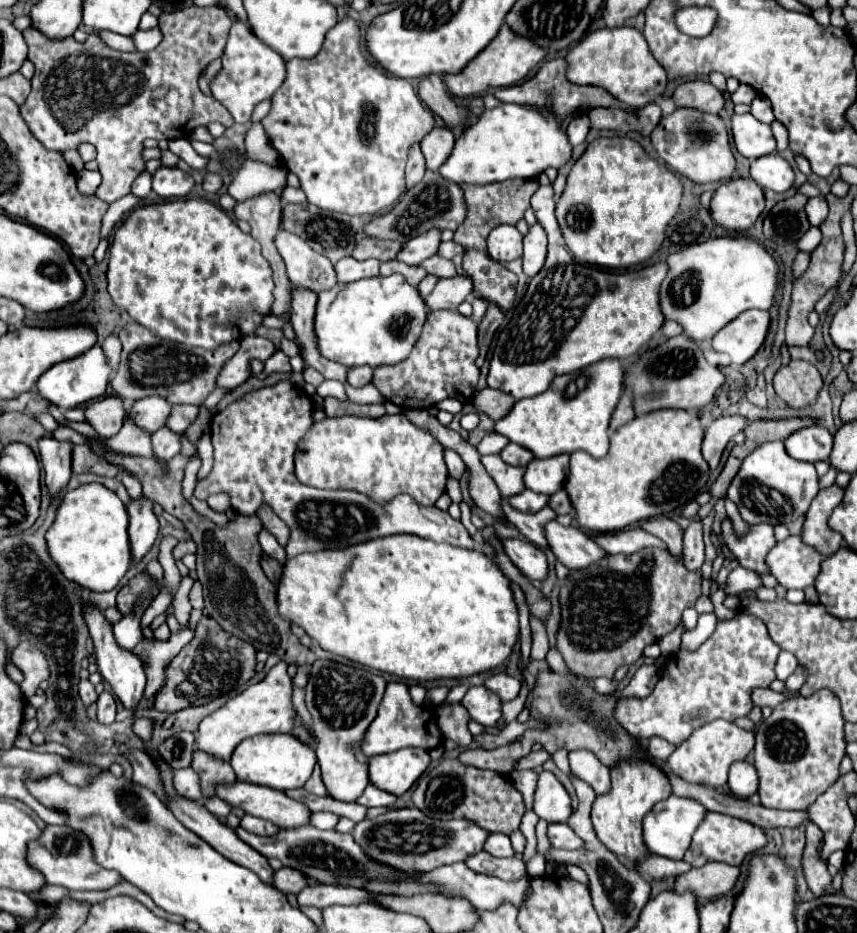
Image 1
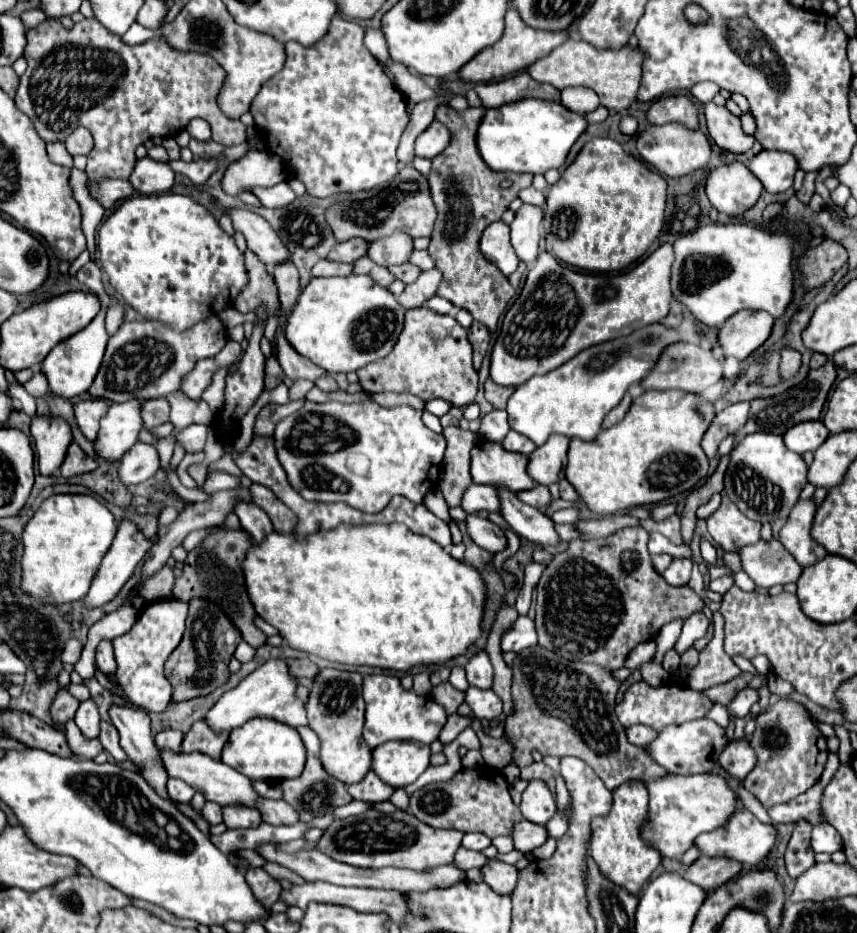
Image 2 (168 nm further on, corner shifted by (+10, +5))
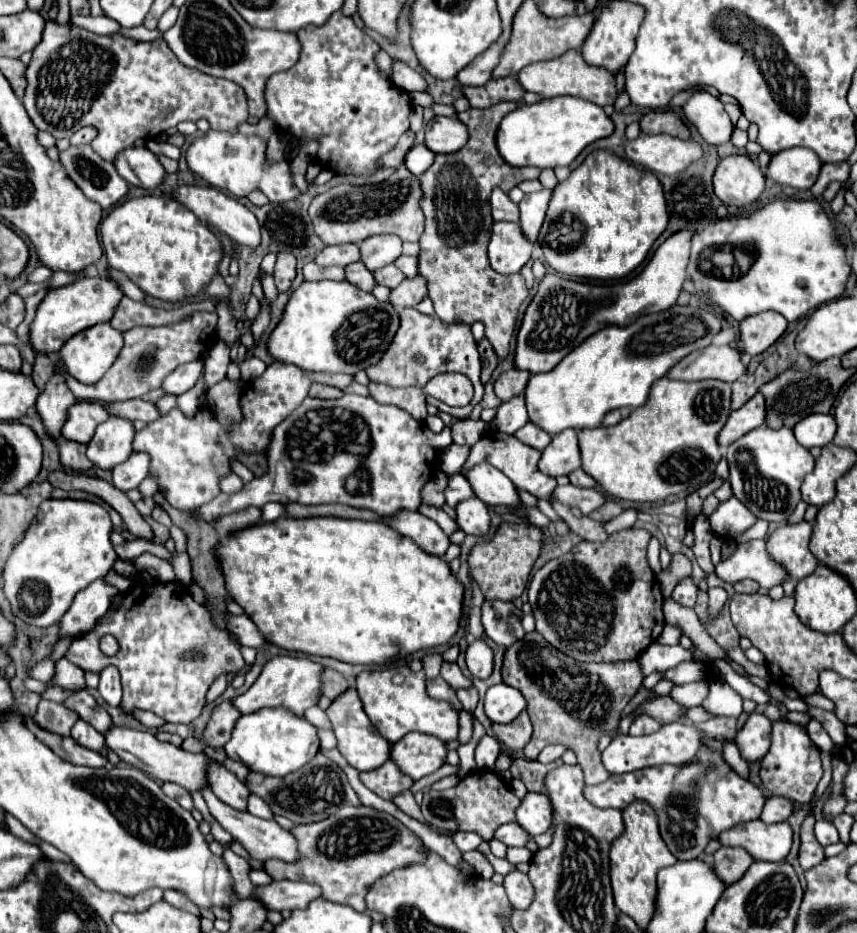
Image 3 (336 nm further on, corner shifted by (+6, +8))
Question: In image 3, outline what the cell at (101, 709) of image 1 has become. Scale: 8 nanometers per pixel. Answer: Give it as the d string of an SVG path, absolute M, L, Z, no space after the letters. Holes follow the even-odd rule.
M77 720L75 722L75 726L73 726L73 730L71 730L71 736L81 744L81 746L87 746L87 748L91 748L91 750L101 750L101 748L105 748L105 736L103 734L99 734L89 722L85 722L85 720Z

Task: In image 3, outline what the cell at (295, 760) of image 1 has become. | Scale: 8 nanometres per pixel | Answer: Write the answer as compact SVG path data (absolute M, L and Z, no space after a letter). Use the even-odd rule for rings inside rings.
M259 710L257 714L247 714L237 720L233 736L225 744L225 754L253 772L267 776L285 776L309 764L317 754L317 748L317 730L305 718L289 714L289 710Z

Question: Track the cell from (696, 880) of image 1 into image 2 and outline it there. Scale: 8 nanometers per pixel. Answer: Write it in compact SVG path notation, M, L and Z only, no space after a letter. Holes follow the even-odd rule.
M701 855L691 867L687 867L687 871L683 873L685 879L689 879L691 883L703 887L705 891L709 889L717 889L719 885L731 881L733 877L739 875L741 871L741 863L727 859L727 857L705 857Z

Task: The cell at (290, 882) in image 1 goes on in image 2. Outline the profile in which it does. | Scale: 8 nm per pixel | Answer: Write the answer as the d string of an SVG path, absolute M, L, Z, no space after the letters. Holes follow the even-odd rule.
M259 867L247 869L245 879L249 881L249 887L253 889L253 895L257 897L257 901L261 901L261 905L265 905L265 909L271 909L271 905L279 899L281 885Z

